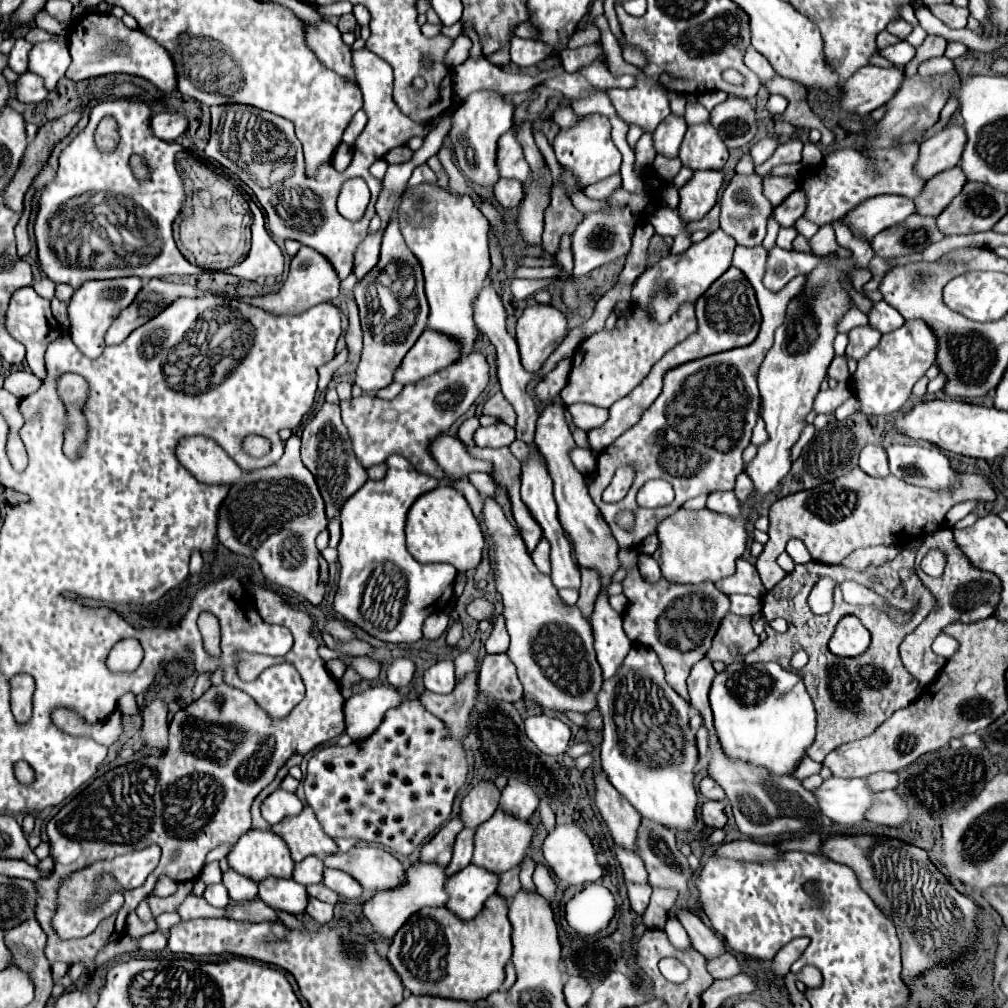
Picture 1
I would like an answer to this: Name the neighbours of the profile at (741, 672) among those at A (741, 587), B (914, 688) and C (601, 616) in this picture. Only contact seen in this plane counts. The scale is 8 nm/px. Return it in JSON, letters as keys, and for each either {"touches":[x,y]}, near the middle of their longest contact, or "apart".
{"A":"apart","B":{"touches":[814,709]},"C":"apart"}

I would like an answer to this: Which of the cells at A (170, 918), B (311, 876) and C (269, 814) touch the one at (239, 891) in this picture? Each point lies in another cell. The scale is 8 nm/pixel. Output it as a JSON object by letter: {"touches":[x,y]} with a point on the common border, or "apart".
{"A":"apart","B":"apart","C":"apart"}

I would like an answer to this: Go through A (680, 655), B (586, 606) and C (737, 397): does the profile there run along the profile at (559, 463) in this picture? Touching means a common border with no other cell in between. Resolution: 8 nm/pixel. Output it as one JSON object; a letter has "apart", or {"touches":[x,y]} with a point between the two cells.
{"A":{"touches":[616,556]},"B":{"touches":[595,570]},"C":{"touches":[601,515]}}

